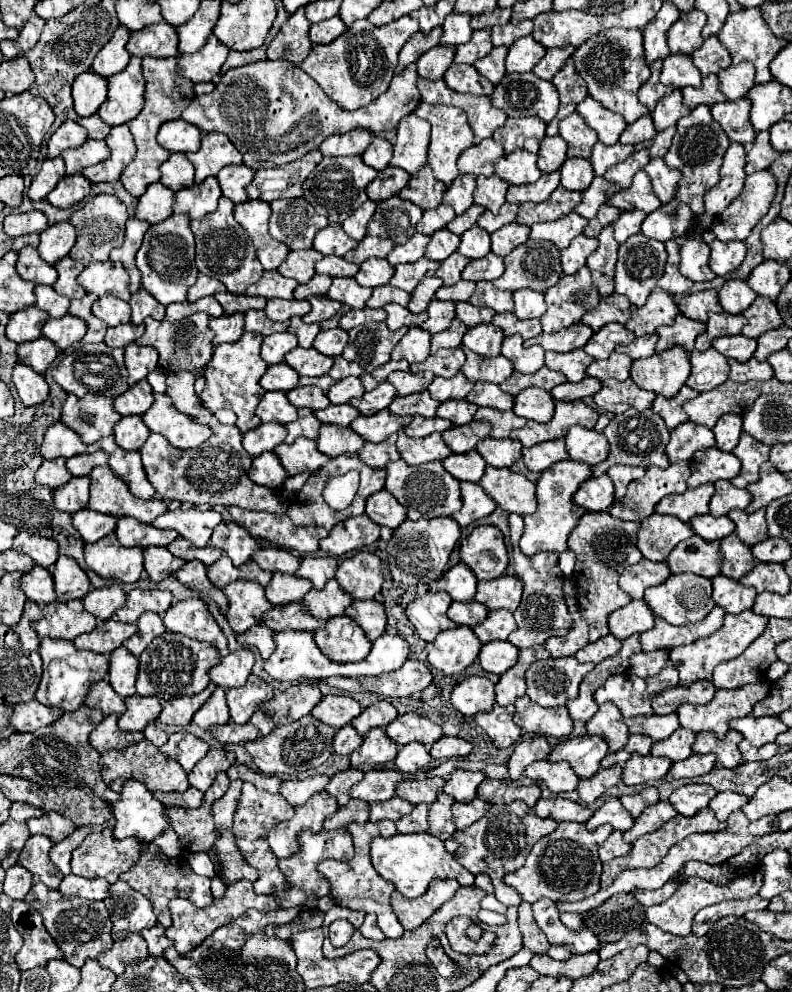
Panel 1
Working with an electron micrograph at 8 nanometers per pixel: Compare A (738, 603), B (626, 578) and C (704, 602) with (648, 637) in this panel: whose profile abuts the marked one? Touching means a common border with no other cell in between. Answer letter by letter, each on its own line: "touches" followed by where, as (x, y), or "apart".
A: touches (721, 607)
B: apart
C: touches (684, 624)

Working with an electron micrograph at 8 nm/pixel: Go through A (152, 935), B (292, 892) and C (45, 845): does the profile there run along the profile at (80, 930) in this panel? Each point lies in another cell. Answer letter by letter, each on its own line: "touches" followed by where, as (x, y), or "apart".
A: apart
B: apart
C: touches (46, 885)

